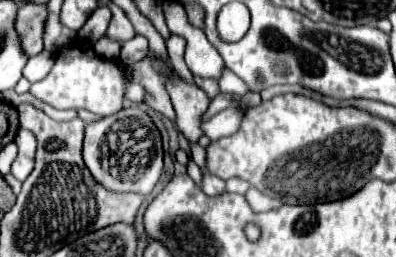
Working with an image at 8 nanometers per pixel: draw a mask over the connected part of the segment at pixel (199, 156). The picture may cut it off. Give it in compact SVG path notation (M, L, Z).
M190 143L191 148L191 155L202 170L202 173L209 173L208 169L206 168L206 151L204 148L202 148L199 144L192 144Z

